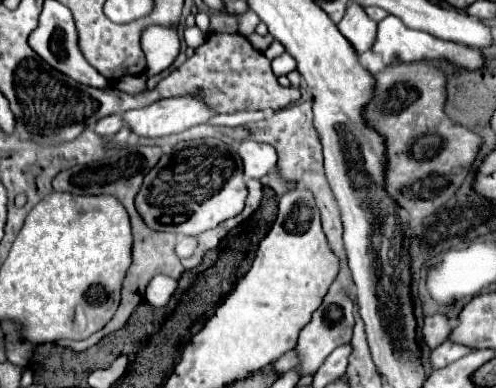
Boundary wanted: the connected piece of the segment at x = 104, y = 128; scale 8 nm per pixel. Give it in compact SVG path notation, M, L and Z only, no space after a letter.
M109 115L95 125L95 131L103 137L113 137L121 127L123 127L123 117L121 115Z

